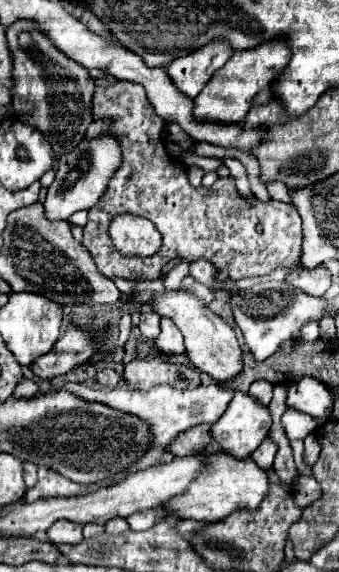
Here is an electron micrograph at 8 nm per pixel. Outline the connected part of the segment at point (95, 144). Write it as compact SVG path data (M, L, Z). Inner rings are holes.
M102 133L94 139L84 137L72 151L62 153L56 161L56 179L48 187L48 195L44 201L46 217L52 221L68 219L72 213L80 209L90 209L102 197L102 191L114 177L116 169L122 165L122 149L118 139L112 133Z

